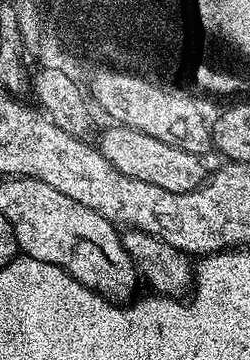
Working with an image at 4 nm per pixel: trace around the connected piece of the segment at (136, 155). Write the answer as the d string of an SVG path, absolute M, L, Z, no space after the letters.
M121 125L108 127L101 132L100 150L108 162L116 169L120 169L120 173L136 177L136 181L149 181L159 189L168 189L168 193L188 193L206 182L208 170L206 171L205 165L202 164L205 162L199 156L184 153L184 149L176 149L176 145L156 141L156 137L148 137L131 127Z

